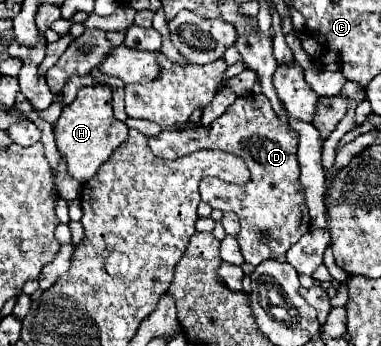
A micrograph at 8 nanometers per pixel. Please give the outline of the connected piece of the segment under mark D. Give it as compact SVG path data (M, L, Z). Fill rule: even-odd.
M263 93L255 95L245 95L245 97L237 97L235 103L219 117L215 119L211 125L207 127L195 127L195 129L183 129L183 131L161 131L157 137L149 139L149 147L153 151L153 155L163 157L163 159L177 159L183 155L189 155L193 151L201 151L201 149L221 149L221 151L229 151L237 157L241 157L245 161L245 165L251 171L251 181L243 187L227 183L227 181L219 181L217 177L207 177L199 183L199 193L201 199L205 203L209 203L213 209L221 209L221 211L233 211L239 217L241 223L241 231L237 235L243 259L251 265L259 265L267 259L277 259L277 261L285 261L285 253L291 245L295 245L307 231L309 231L309 213L307 213L307 203L303 199L301 187L299 187L299 161L297 161L297 131L293 131L291 127L285 127L273 107L269 107L269 99L265 99ZM265 231L269 233L269 241L263 243L259 241L259 233Z

